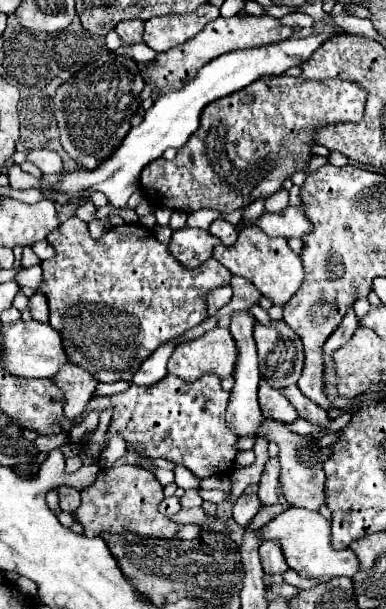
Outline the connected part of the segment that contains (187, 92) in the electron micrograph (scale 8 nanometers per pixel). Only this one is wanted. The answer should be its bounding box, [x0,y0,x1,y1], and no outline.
[48,33,332,209]

